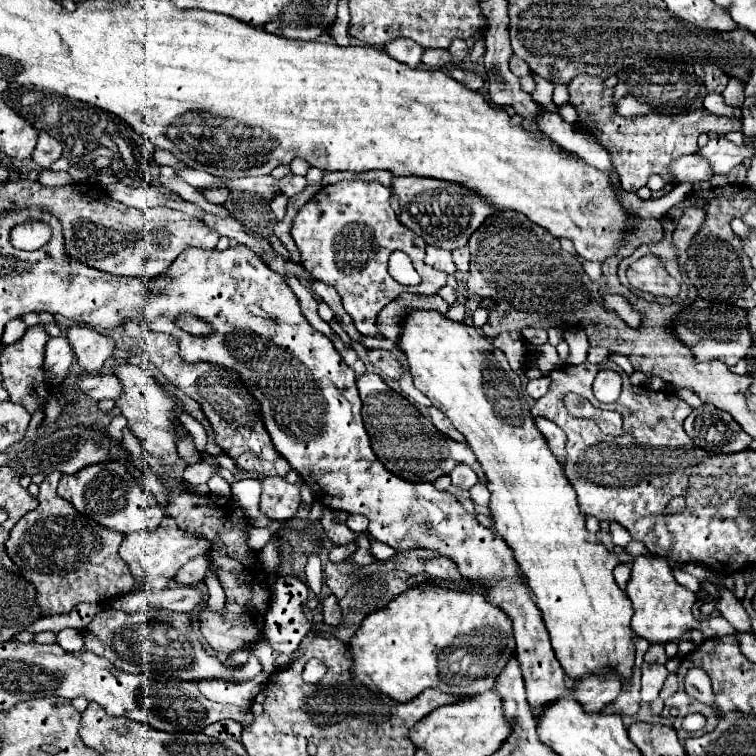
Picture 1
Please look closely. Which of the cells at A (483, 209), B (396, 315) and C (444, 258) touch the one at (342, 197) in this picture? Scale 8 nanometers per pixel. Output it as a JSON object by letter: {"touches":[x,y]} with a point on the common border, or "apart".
{"A":{"touches":[411,231]},"B":{"touches":[394,300]},"C":{"touches":[431,265]}}

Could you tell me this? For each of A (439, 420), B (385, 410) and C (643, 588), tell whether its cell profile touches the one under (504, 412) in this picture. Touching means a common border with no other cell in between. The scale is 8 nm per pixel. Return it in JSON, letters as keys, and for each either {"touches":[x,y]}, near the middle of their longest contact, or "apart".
{"A":{"touches":[450,421]},"B":{"touches":[478,461]},"C":{"touches":[632,609]}}

